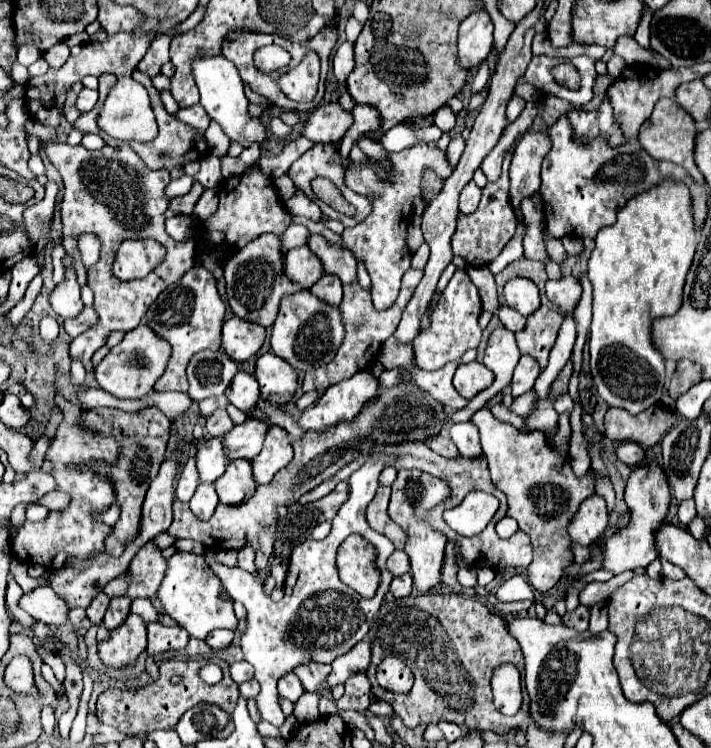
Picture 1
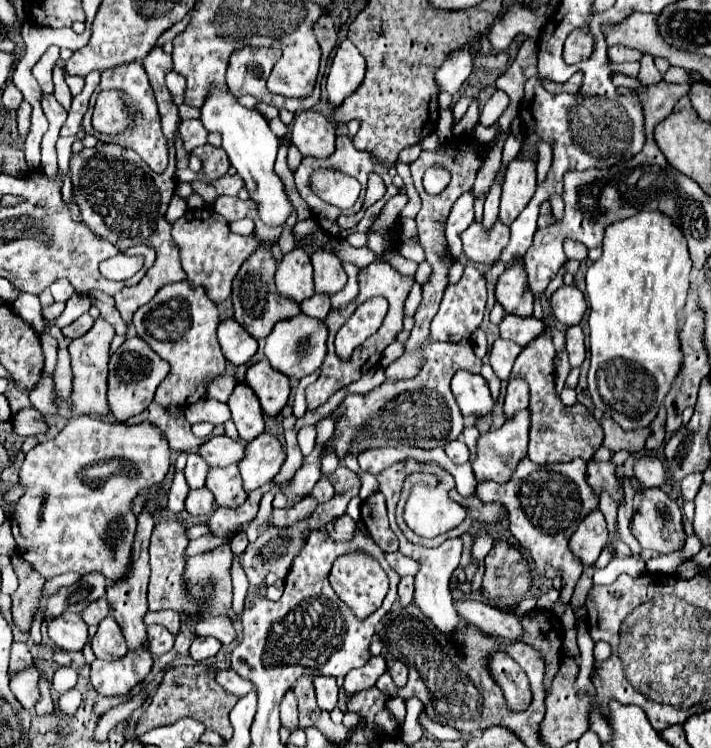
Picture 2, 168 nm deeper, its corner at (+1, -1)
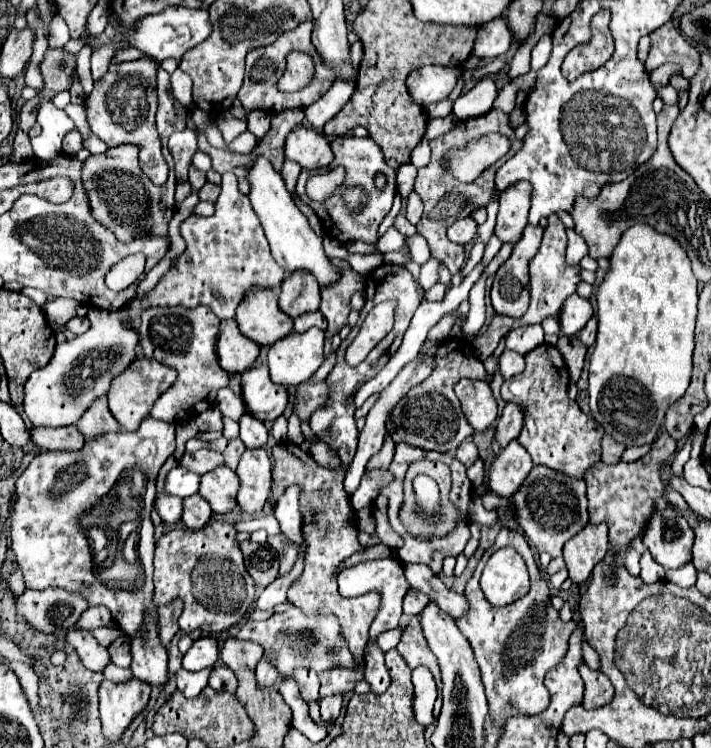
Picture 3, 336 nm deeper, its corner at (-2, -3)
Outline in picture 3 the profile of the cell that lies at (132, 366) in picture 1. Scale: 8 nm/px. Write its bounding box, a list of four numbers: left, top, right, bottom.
[109,357,177,431]

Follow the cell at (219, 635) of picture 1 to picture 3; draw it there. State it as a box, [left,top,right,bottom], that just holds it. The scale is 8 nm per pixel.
[183,635,219,671]

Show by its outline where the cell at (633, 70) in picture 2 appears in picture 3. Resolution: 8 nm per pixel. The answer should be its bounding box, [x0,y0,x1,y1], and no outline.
[651,63,681,87]

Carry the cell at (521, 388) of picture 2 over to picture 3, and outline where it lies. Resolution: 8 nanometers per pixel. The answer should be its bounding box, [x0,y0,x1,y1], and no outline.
[495,403,523,449]

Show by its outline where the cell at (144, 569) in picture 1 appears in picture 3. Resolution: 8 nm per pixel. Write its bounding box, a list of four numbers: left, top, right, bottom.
[155,521,255,633]

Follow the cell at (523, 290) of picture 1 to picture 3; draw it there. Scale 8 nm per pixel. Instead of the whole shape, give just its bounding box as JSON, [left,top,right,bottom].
[491,225,543,319]

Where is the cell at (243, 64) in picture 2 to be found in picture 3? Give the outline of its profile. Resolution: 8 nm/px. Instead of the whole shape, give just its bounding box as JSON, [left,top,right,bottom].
[237,21,333,113]

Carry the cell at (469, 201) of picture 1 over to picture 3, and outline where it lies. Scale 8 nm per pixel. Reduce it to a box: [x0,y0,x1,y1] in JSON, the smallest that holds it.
[447,217,477,245]

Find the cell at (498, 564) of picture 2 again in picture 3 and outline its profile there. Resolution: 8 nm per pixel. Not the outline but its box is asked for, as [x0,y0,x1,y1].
[457,529,575,727]

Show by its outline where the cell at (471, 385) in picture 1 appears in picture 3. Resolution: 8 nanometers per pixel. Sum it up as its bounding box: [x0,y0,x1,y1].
[455,379,499,431]

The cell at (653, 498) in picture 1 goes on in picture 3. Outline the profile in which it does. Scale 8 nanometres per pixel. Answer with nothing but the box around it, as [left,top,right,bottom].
[643,507,693,569]

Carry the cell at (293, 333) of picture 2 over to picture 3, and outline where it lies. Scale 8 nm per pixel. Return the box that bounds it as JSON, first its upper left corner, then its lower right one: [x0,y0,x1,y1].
[269,327,323,387]

